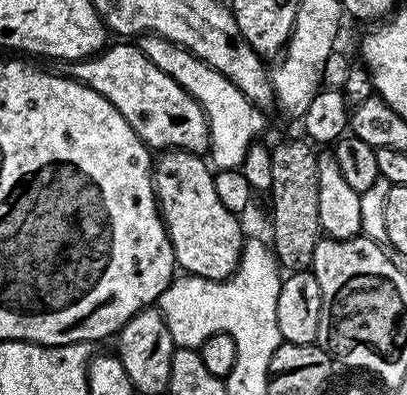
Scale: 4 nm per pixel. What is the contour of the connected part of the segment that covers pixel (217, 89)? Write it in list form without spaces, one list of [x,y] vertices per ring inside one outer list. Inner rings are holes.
[[[144,35],[141,36],[140,46],[156,69],[164,69],[164,73],[177,81],[198,102],[200,109],[204,109],[210,130],[209,162],[219,171],[241,168],[249,147],[266,127],[266,119],[262,116],[265,114],[250,103],[248,97],[244,97],[244,93],[240,93],[240,89],[228,81],[228,77],[212,70],[190,51],[177,47],[172,41],[162,39],[159,35]]]

